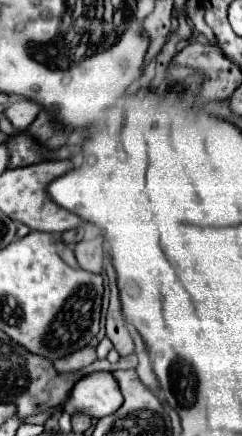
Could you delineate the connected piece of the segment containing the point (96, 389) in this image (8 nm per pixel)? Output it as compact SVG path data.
M111 371L91 373L81 377L71 389L71 397L65 403L67 413L85 413L101 419L115 413L123 405L123 395L113 379Z

